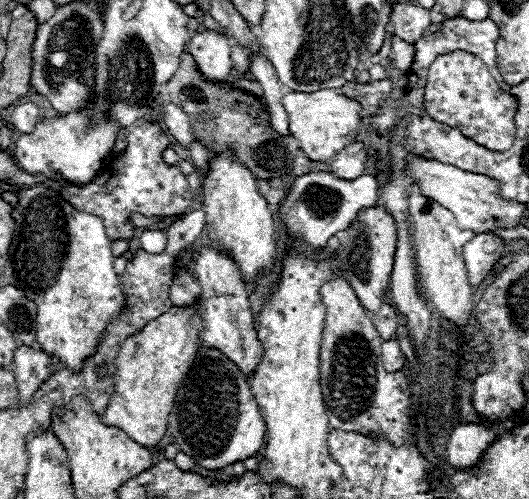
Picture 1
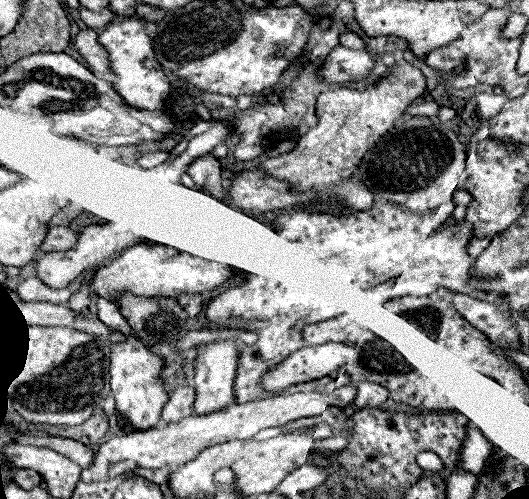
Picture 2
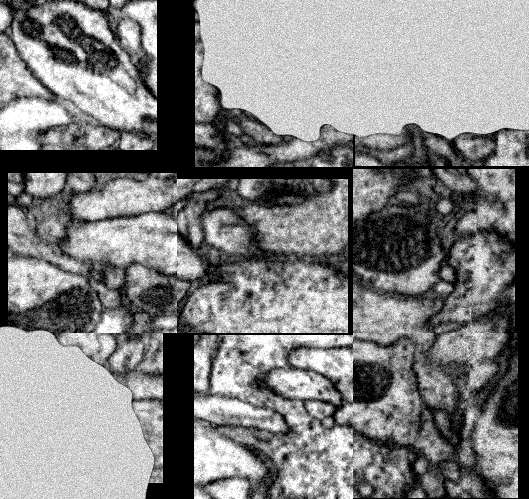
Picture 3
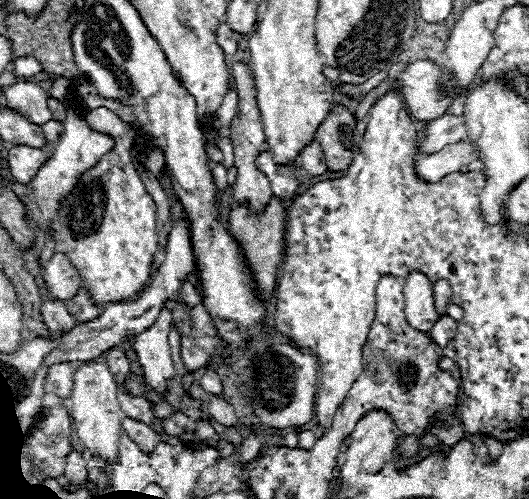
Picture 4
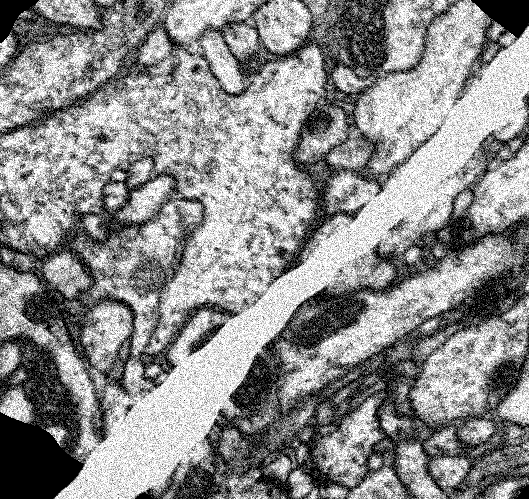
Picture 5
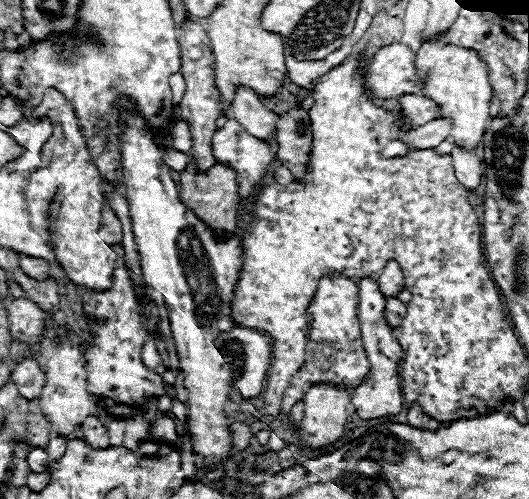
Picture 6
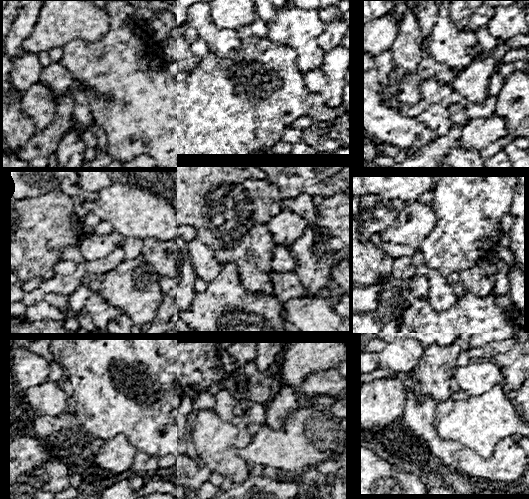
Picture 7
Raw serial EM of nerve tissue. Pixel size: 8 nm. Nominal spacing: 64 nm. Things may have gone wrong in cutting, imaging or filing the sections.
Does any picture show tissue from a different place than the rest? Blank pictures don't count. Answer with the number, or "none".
7

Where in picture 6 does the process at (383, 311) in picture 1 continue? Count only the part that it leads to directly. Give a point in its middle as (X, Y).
(391, 281)

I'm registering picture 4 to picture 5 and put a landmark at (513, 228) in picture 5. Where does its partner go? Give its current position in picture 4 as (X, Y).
(173, 91)

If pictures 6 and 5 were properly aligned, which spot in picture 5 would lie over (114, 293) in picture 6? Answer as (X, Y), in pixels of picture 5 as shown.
(403, 397)

